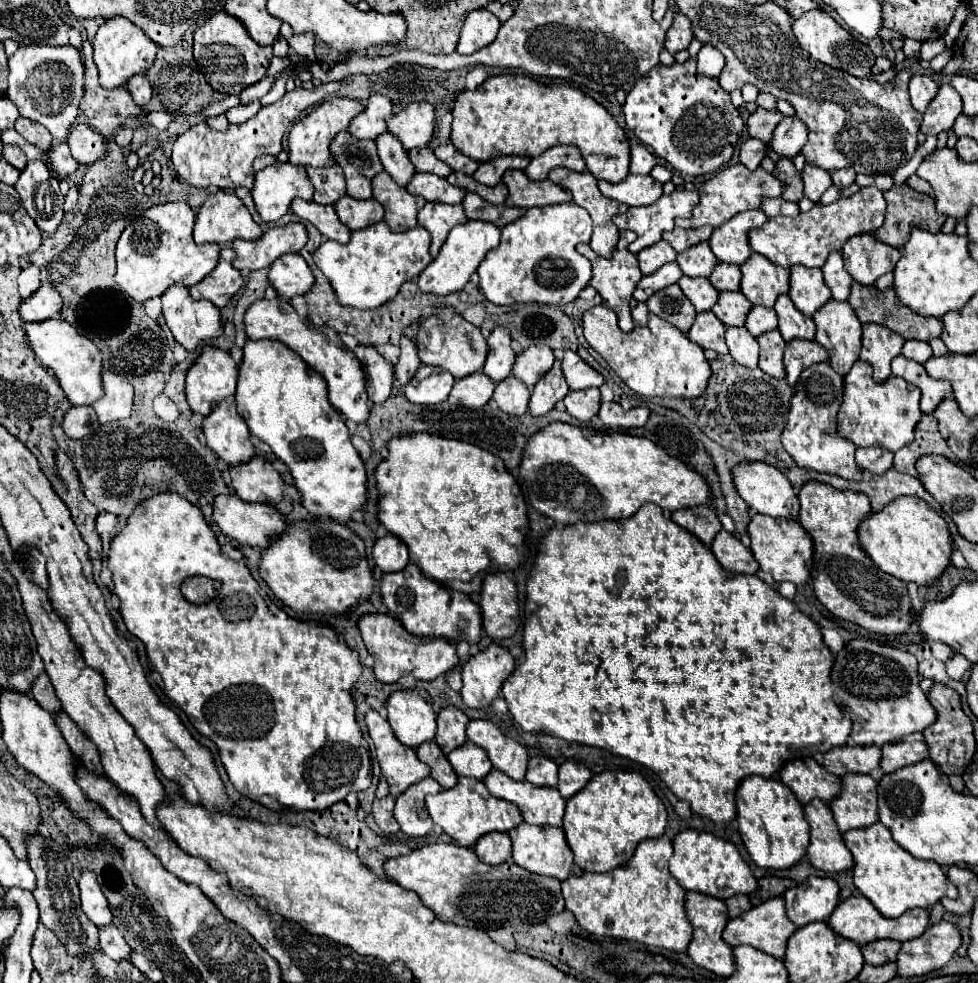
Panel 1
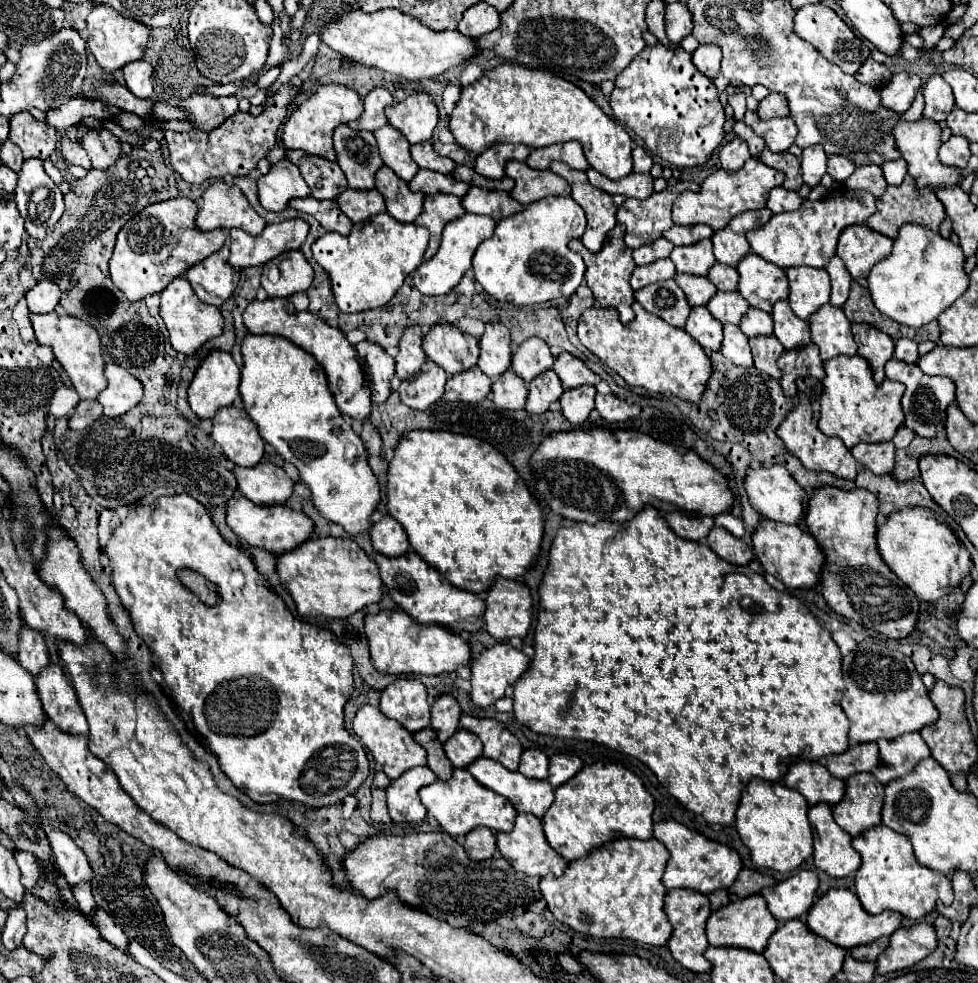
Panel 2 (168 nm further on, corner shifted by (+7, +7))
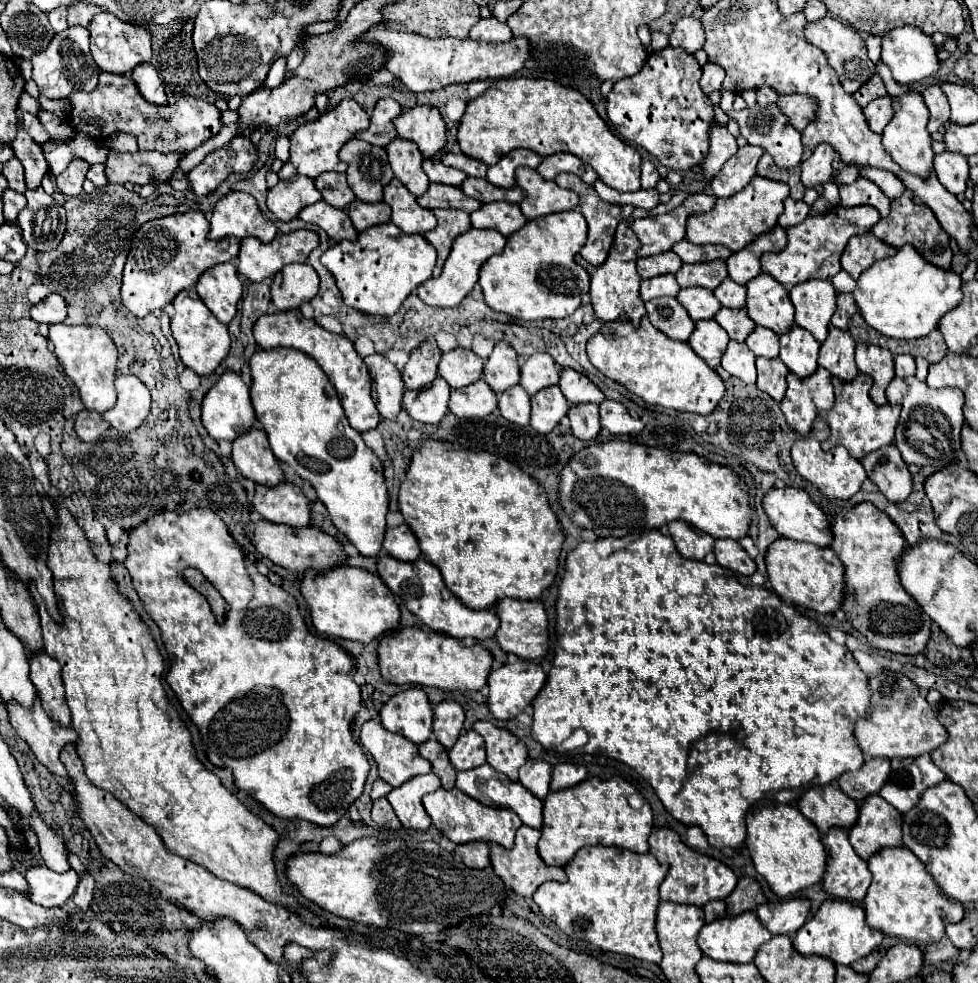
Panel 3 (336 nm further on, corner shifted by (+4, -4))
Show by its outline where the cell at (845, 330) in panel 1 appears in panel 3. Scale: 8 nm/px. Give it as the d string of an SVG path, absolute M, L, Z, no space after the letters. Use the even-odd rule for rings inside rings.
M828 327L828 337L820 345L818 365L828 369L834 377L842 381L852 381L860 371L854 361L854 339L848 331L840 331L838 327Z

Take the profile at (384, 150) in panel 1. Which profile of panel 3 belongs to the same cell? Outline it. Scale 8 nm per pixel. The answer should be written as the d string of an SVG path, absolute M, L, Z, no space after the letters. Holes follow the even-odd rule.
M394 139L386 147L386 151L388 151L394 177L400 179L406 185L406 189L416 197L426 193L430 181L422 171L422 153L418 151L416 143L408 139Z

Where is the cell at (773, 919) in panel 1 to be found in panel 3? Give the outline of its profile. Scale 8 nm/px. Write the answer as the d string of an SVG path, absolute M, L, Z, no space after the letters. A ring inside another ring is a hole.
M746 911L738 917L722 917L712 923L706 923L700 929L698 945L704 955L716 959L716 961L730 961L730 963L750 963L754 961L760 945L768 943L772 939L770 931L760 923L754 911Z

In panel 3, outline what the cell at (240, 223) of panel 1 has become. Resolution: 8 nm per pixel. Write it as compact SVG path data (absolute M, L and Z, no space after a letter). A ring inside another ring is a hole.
M230 191L214 205L208 239L222 239L228 235L236 239L256 237L262 243L270 243L276 237L276 225L260 213L252 195Z

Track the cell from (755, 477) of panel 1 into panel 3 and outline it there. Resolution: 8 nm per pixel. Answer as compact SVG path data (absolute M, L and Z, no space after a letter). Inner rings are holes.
M774 487L770 489L764 497L762 497L762 507L768 515L768 521L770 525L786 539L792 539L792 541L806 541L806 543L812 543L812 545L818 545L818 547L828 547L830 541L832 541L832 535L830 535L830 523L824 515L824 511L808 497L806 491L802 489L796 489L796 487Z

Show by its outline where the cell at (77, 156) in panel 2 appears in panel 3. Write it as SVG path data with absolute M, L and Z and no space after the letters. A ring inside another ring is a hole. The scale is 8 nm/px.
M92 165L86 173L86 177L96 185L96 187L104 187L108 183L106 175L104 175L104 165Z

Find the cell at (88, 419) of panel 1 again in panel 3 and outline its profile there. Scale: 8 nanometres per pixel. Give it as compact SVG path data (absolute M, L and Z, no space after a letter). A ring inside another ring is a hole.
M84 409L84 411L80 411L80 413L76 415L76 425L74 425L74 429L76 429L76 433L78 433L78 437L80 437L82 441L94 441L94 439L96 439L100 433L104 433L108 427L110 427L110 423L106 423L106 421L102 419L102 415L96 413L96 411Z

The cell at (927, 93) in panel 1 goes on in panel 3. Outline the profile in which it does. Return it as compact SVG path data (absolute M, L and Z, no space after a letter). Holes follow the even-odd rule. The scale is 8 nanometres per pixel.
M884 95L874 99L866 109L864 109L866 121L870 123L870 129L876 133L882 133L884 127L890 123L890 119L894 117L894 107L892 107L892 97Z

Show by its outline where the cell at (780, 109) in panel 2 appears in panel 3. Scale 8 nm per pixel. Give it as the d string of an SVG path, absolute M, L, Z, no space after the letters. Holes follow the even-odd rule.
M782 95L778 99L778 107L798 131L802 131L806 123L814 119L814 99L806 99L806 95Z

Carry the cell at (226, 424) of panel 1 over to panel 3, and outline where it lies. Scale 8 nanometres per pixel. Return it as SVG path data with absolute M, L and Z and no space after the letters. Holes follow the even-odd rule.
M258 425L242 431L232 441L232 461L244 477L258 485L274 487L274 483L284 481L278 459L268 447L266 433Z

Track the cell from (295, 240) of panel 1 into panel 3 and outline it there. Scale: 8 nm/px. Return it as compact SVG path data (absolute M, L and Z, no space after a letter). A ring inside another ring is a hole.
M292 231L288 235L276 235L272 243L260 243L254 237L240 241L238 273L250 281L264 281L274 277L288 263L302 263L306 255L318 245L314 231Z

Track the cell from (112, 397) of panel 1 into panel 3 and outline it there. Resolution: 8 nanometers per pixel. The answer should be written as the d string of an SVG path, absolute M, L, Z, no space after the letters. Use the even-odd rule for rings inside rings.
M116 375L116 393L116 405L102 413L102 417L114 429L130 433L138 429L150 413L150 391L134 375Z

